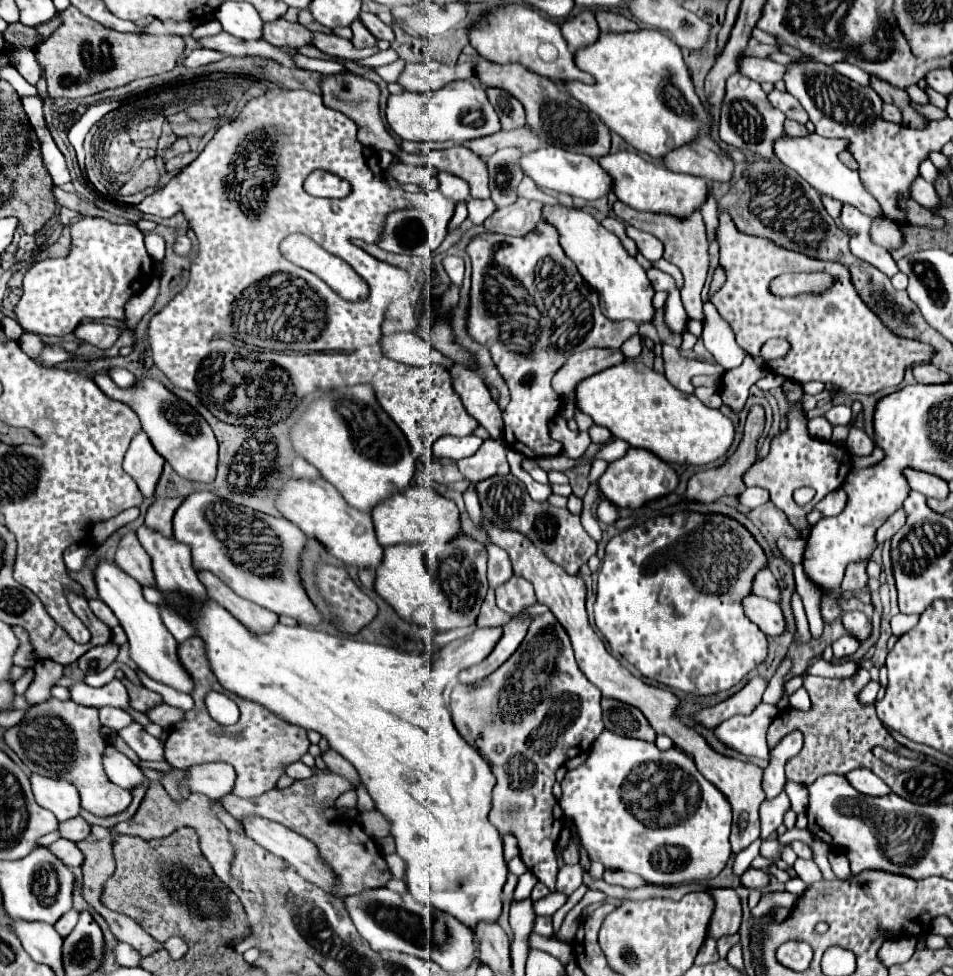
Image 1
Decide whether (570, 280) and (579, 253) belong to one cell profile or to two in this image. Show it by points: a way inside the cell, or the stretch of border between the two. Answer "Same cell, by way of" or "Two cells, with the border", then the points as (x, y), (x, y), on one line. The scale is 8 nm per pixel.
Two cells, with the border (552, 225), (559, 231), (559, 242), (565, 254), (575, 263), (579, 274), (588, 282), (592, 291), (598, 294), (600, 307)

